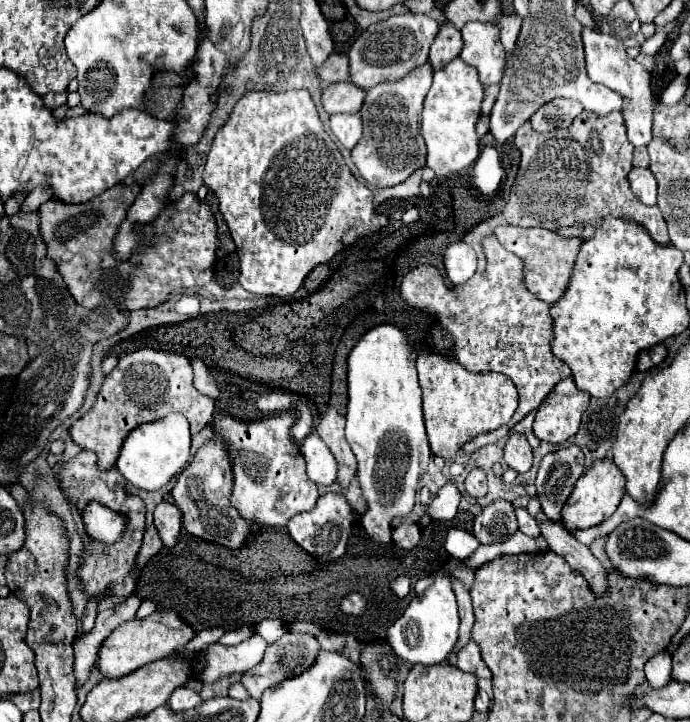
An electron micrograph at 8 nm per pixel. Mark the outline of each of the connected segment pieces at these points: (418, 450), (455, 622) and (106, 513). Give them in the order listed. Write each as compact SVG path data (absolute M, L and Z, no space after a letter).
M385 323L367 331L347 359L349 403L345 433L359 463L357 477L367 501L361 525L377 543L391 543L391 521L413 511L419 481L431 459L423 425L415 357L417 353L407 341L407 335L397 325Z
M437 573L435 583L427 587L421 595L417 595L405 613L387 629L387 641L395 649L395 653L409 661L419 665L439 665L445 661L447 653L451 653L453 645L457 643L457 631L459 631L459 613L457 613L457 599L453 591L453 579L447 575Z
M91 501L81 509L85 535L103 545L115 545L127 529L127 517L123 513L115 513L113 509Z

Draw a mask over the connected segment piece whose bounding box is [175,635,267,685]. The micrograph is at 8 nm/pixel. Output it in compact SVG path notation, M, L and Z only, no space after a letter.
M253 635L235 647L223 647L221 643L211 643L207 649L197 651L193 655L175 653L175 659L189 661L195 667L193 673L195 681L207 685L207 683L217 683L219 679L235 673L245 673L247 669L255 667L261 661L265 649L267 643L259 635Z

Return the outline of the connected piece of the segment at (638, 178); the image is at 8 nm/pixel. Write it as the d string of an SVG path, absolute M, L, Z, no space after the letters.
M633 167L631 173L627 175L627 179L631 183L631 191L645 205L655 205L657 203L657 181L655 181L655 175L649 169Z

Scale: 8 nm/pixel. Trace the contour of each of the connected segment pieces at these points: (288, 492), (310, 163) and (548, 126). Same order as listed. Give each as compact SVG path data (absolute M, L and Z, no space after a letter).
M283 411L261 421L241 421L229 413L215 413L213 431L227 443L227 453L233 469L231 505L245 521L255 521L263 527L285 527L299 513L311 511L317 505L317 485L305 473L305 459L299 447L291 441L289 429L295 423L295 413Z
M247 91L235 105L233 111L229 115L229 119L225 121L225 125L219 129L219 133L213 139L211 151L207 155L207 163L205 163L205 173L203 173L203 181L205 185L219 197L219 209L227 221L229 233L237 245L237 253L239 253L239 261L241 261L241 277L239 283L255 293L255 295L277 295L277 297L289 297L293 295L303 279L309 275L309 271L321 263L327 263L329 259L333 259L339 251L355 245L355 241L363 239L363 237L373 237L375 233L381 231L381 227L387 225L387 217L375 213L373 207L373 193L359 183L349 167L345 165L337 145L333 143L333 139L325 133L321 121L319 121L319 113L315 109L315 103L309 95L309 91L285 91L285 93L267 93L267 91Z
M557 97L549 101L547 105L541 105L533 115L531 115L531 125L535 131L553 131L559 127L567 127L577 115L581 115L583 105L571 99Z

